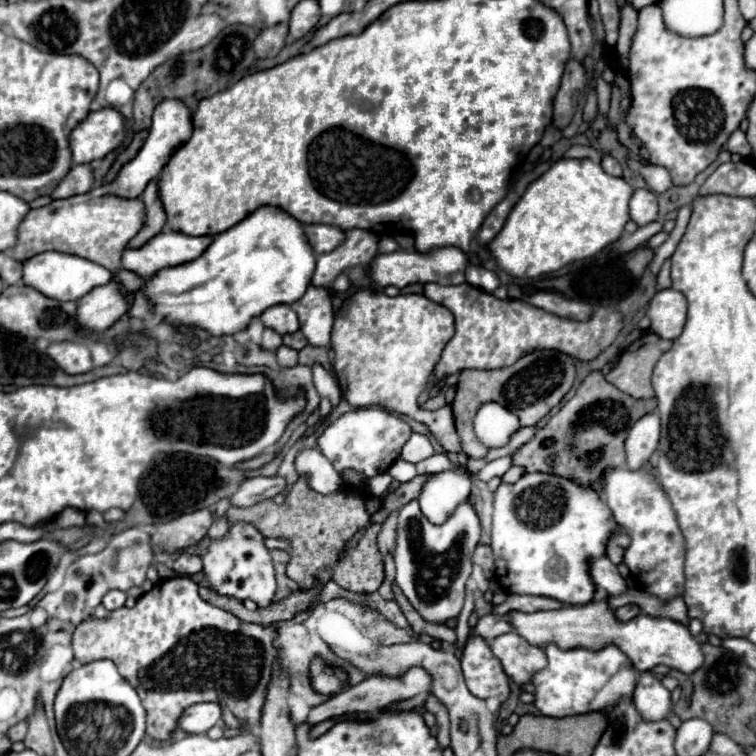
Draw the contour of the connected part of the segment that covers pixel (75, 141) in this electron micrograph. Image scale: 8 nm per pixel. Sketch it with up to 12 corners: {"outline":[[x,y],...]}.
{"outline":[[116,109],[92,111],[68,137],[74,163],[106,157],[124,141]]}

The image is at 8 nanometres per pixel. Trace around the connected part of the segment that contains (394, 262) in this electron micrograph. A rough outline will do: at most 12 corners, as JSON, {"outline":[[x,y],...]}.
{"outline":[[458,247],[394,251],[370,263],[376,285],[464,283]]}

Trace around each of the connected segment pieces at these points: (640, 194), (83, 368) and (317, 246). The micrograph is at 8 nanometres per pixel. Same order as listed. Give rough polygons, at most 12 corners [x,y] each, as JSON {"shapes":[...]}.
{"shapes":[[[636,189],[630,219],[642,227],[658,219],[658,197]],[[76,341],[52,343],[46,353],[70,375],[90,371],[90,349]],[[306,225],[318,255],[336,249],[344,231],[334,225]]]}

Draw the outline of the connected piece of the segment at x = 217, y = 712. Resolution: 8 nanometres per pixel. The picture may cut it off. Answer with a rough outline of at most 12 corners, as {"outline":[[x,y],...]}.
{"outline":[[196,703],[184,711],[178,727],[206,733],[222,719],[220,703]]}

